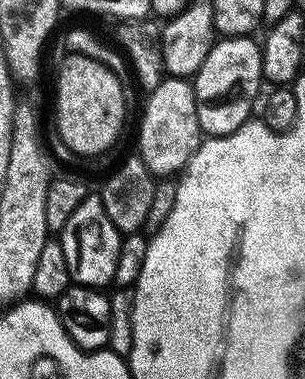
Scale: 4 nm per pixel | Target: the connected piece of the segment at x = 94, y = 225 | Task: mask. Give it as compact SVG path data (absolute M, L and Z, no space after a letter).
M89 192L88 196L82 199L82 203L78 203L74 215L70 215L66 227L60 230L58 239L62 243L62 252L66 254L66 267L70 267L70 275L75 284L89 285L92 289L103 290L108 287L104 285L111 286L115 282L122 235L116 230L114 223L110 223L110 215L106 215L106 207L102 207L99 192Z

